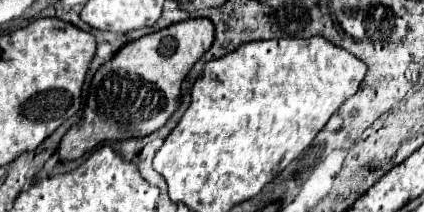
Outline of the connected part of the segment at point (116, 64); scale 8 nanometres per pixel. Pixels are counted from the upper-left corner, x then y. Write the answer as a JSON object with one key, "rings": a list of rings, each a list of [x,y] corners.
{"rings":[[[197,17],[173,23],[161,31],[143,35],[123,45],[107,63],[95,71],[83,117],[63,135],[59,143],[61,159],[73,161],[103,141],[145,137],[161,129],[179,107],[181,83],[185,75],[203,57],[203,53],[209,51],[213,41],[213,23],[205,17]]]}

